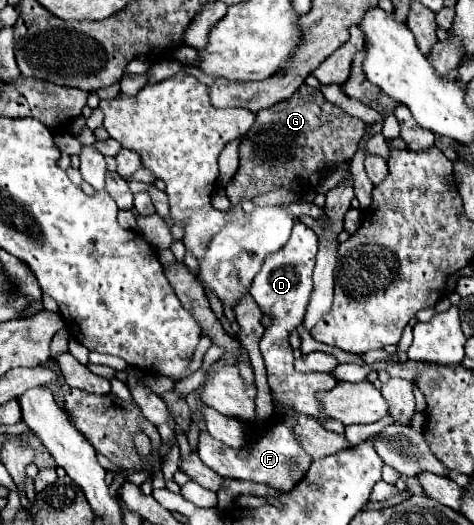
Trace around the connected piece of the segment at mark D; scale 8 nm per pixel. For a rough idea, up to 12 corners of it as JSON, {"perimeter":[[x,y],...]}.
{"perimeter":[[297,222],[253,278],[271,394],[319,416],[331,374],[293,368],[289,334],[313,292],[317,236]]}

